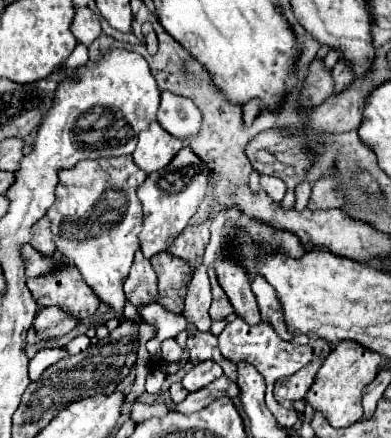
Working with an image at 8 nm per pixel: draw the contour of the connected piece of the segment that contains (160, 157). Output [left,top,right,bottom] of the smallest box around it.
[133,121,183,173]

